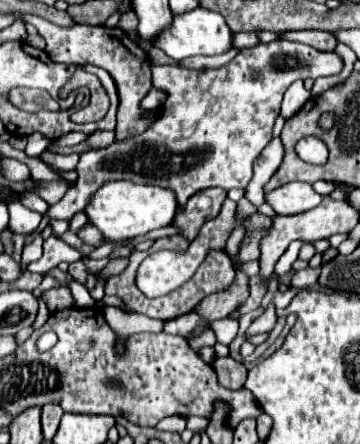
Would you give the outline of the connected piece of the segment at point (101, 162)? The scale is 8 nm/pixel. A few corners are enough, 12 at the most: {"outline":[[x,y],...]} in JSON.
{"outline":[[287,39],[217,69],[153,65],[167,101],[143,133],[83,153],[49,219],[107,181],[185,205],[243,189],[297,79],[343,59]]}

